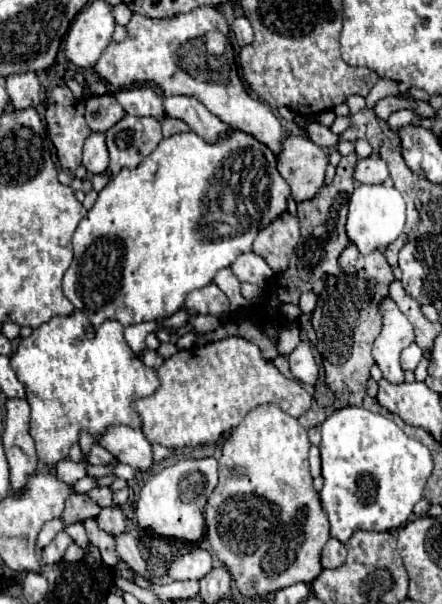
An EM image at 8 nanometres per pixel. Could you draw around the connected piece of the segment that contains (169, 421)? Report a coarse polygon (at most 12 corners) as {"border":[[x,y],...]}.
{"border":[[236,336],[176,352],[136,400],[148,442],[214,444],[312,396]]}

